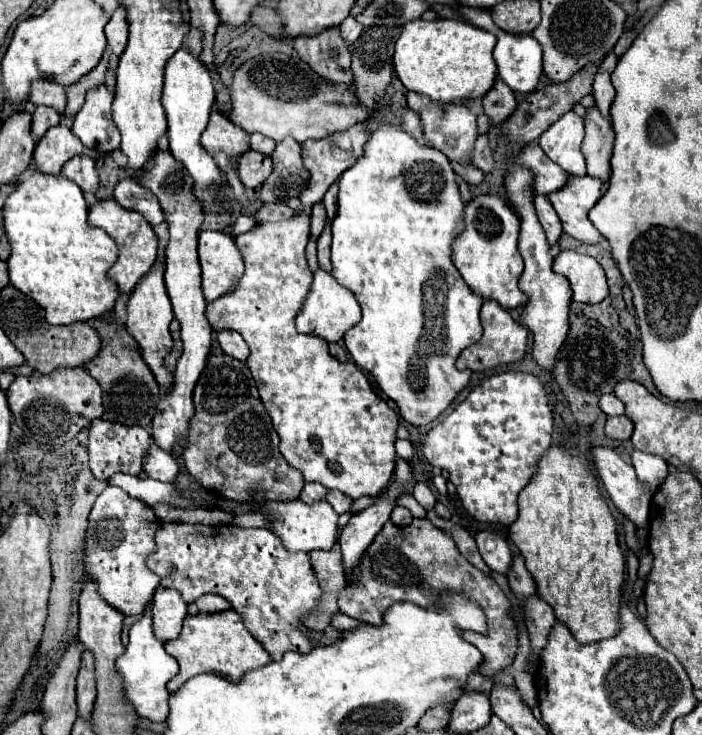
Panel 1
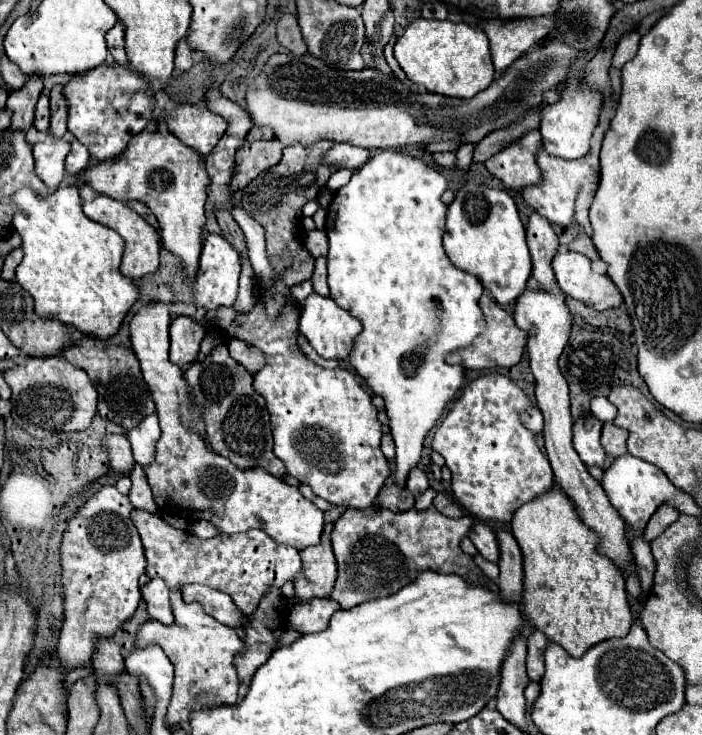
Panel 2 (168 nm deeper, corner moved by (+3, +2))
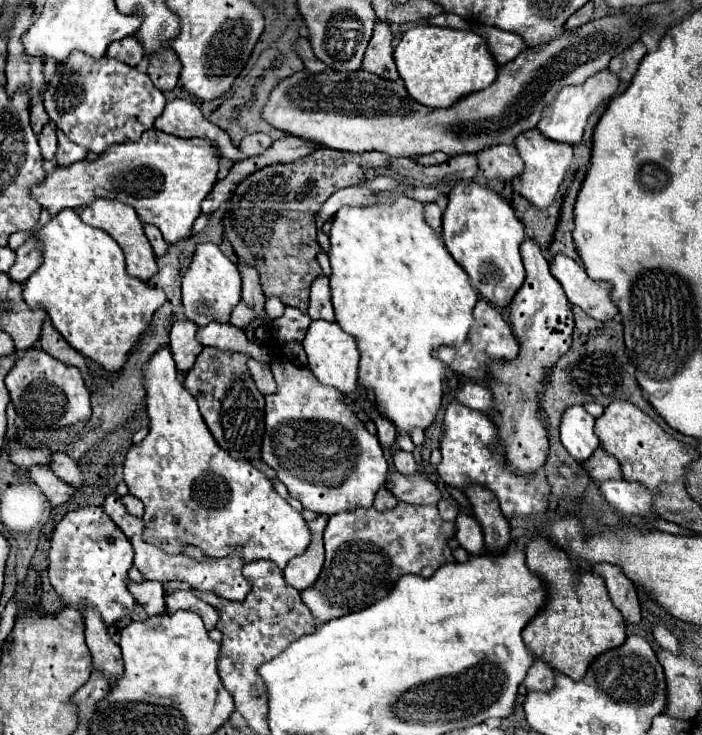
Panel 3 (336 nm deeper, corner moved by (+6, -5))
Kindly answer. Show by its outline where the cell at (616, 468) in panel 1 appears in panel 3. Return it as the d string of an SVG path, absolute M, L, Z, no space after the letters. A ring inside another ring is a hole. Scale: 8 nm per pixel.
M568 407L560 423L560 439L566 451L578 461L586 461L598 447L600 441L594 433L594 417L584 407Z

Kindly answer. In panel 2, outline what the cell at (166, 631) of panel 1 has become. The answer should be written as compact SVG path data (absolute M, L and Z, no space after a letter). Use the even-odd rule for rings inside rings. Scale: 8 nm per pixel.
M153 578L149 584L145 584L143 598L147 602L149 618L153 618L165 626L173 624L173 608L171 608L171 600L169 600L169 588L163 580Z

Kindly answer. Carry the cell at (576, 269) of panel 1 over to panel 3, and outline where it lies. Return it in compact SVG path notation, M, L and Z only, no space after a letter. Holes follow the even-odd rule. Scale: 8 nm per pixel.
M556 255L550 261L550 273L564 287L568 301L582 307L590 317L598 321L610 321L618 313L618 307L610 299L610 283L590 279L584 267L576 265L576 261L568 255Z

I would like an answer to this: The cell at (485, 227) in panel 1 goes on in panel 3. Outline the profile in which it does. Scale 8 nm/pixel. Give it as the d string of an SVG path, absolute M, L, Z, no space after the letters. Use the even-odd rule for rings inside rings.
M458 181L448 193L448 207L442 215L442 239L454 261L468 273L472 285L496 307L506 307L514 293L524 283L524 265L520 259L520 243L524 241L524 225L516 219L514 209L504 201L504 197L492 189L478 185L476 181Z

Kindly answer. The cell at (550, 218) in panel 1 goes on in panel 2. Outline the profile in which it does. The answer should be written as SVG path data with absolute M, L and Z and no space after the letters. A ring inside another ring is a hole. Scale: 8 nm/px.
M533 212L527 226L527 244L533 258L533 274L531 274L531 286L537 284L537 288L555 288L555 276L551 270L551 260L557 252L559 238L549 224L545 216L539 212Z

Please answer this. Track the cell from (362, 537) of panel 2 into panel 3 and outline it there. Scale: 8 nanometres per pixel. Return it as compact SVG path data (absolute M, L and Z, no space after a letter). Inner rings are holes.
M398 503L394 509L388 509L388 511L376 511L374 507L370 509L356 507L356 511L352 513L336 513L330 517L324 531L324 547L326 547L324 567L314 587L308 587L308 591L302 591L302 601L308 605L308 609L320 623L332 621L336 617L342 617L354 611L362 611L370 607L374 601L384 599L388 591L396 585L398 577L402 575L430 577L440 565L452 563L454 557L448 547L448 537L452 535L454 535L454 523L442 521L436 505L420 507L420 505Z

